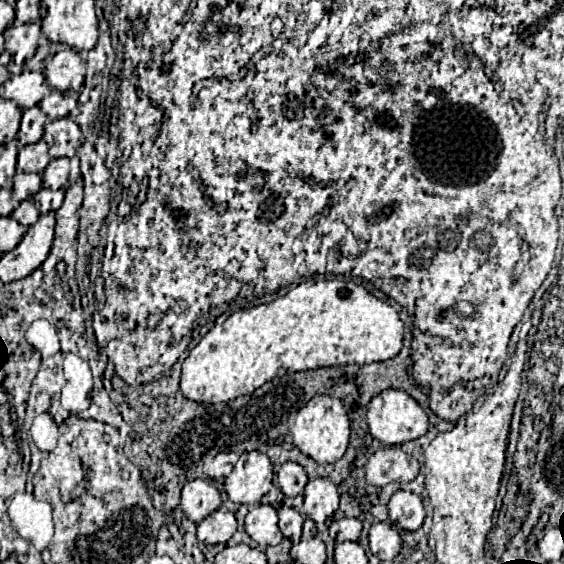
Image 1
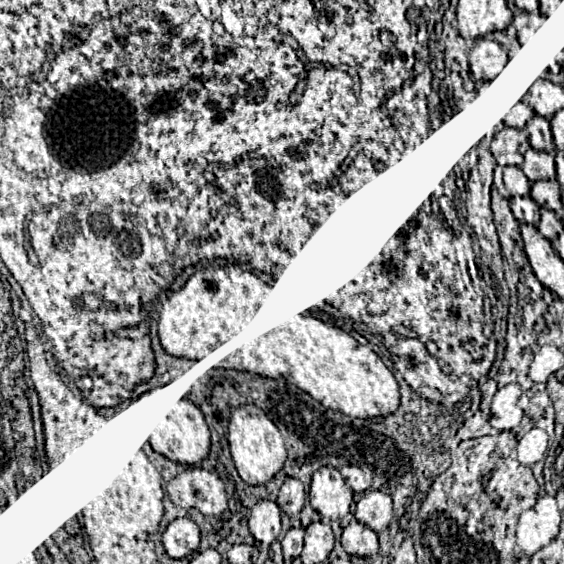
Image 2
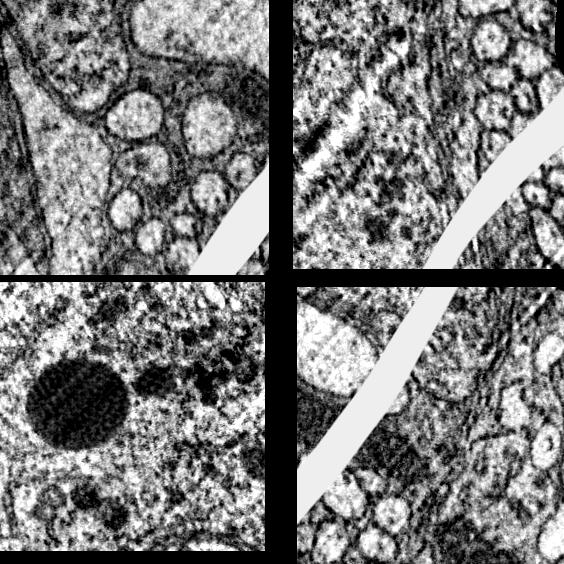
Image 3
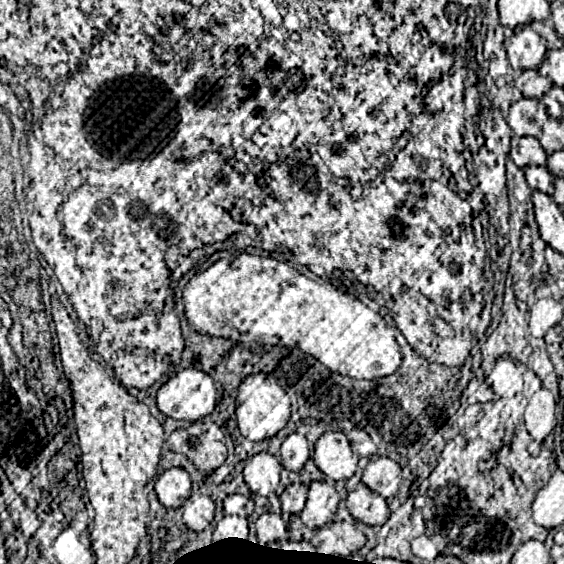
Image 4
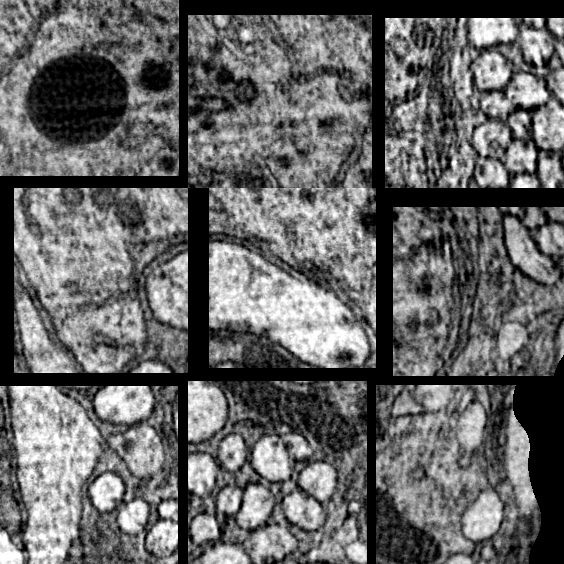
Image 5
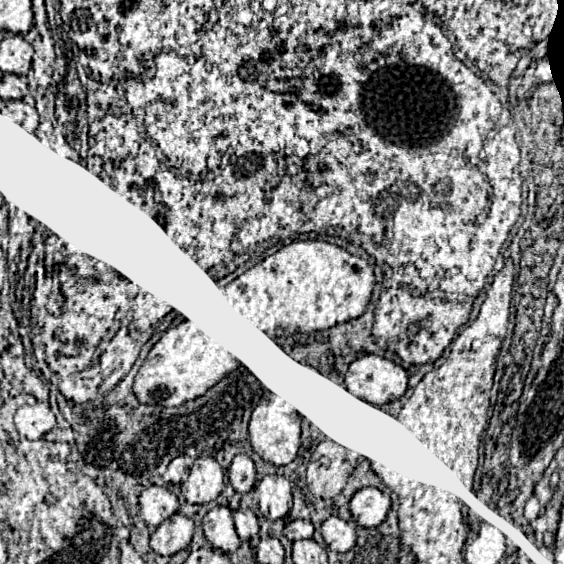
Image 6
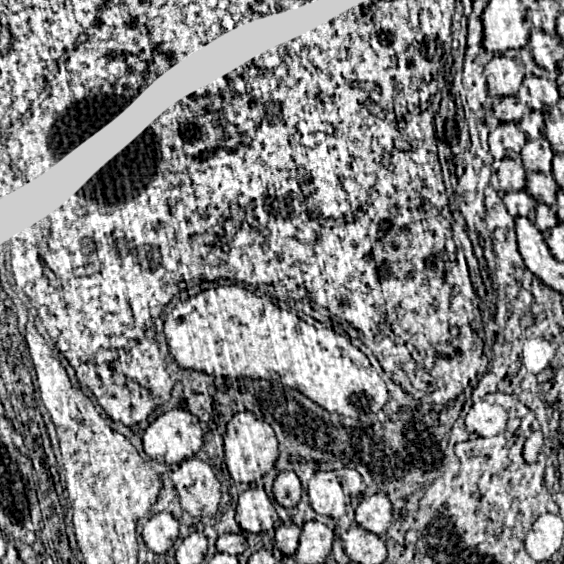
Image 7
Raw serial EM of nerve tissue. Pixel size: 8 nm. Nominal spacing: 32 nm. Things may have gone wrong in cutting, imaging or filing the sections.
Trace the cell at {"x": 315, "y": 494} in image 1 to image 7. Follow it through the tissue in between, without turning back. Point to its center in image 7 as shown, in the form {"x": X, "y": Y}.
{"x": 255, "y": 510}

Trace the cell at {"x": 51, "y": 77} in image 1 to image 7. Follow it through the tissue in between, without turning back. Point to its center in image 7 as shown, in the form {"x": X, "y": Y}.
{"x": 503, "y": 76}

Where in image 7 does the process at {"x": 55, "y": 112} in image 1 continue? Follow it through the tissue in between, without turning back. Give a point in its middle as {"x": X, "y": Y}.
{"x": 508, "y": 109}

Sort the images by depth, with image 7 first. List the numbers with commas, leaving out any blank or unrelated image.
7, 6, 5, 4, 3, 2, 1

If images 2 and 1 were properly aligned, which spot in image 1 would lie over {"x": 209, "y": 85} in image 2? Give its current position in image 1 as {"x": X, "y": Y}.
{"x": 340, "y": 100}

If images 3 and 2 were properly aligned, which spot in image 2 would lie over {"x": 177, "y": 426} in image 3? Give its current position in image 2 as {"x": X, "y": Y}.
{"x": 184, "y": 145}

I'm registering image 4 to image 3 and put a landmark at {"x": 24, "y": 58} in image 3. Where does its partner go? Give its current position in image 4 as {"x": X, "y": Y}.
{"x": 79, "y": 335}

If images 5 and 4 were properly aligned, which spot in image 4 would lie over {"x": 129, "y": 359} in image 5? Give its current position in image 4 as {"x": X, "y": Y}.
{"x": 168, "y": 369}

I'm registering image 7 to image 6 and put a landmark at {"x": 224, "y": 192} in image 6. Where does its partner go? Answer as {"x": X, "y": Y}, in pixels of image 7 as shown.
{"x": 309, "y": 236}

